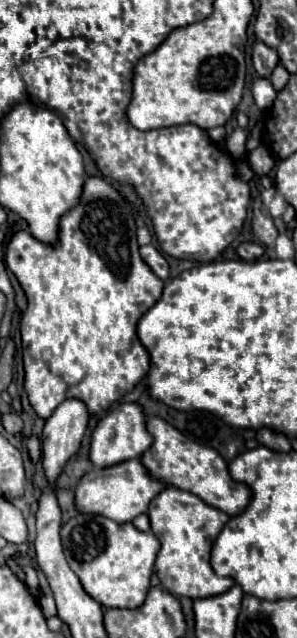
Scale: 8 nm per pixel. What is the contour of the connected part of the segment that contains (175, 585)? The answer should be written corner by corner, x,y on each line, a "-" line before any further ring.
165,487
149,503
147,515
149,515
151,531
159,537
159,543
161,543
161,551
155,561
155,569
157,569
161,587
165,591
169,591
173,595
183,595
189,599
203,599
203,597
213,597
213,595
225,593
233,585
233,579
217,577
209,565
211,545
217,539
223,525
229,521
229,517
223,511
203,503
193,493

